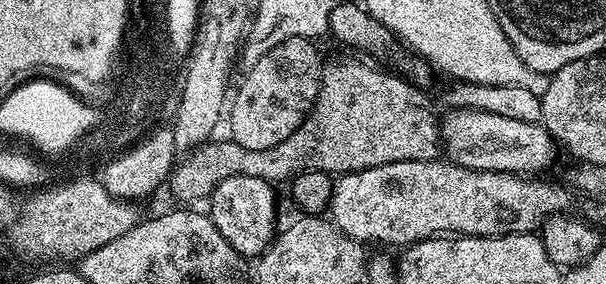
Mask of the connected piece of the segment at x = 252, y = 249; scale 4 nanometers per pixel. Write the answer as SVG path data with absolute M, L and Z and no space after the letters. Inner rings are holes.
M233 176L219 182L208 197L210 221L244 258L261 256L276 235L274 219L278 216L278 200L274 197L274 188L275 185L264 178Z

